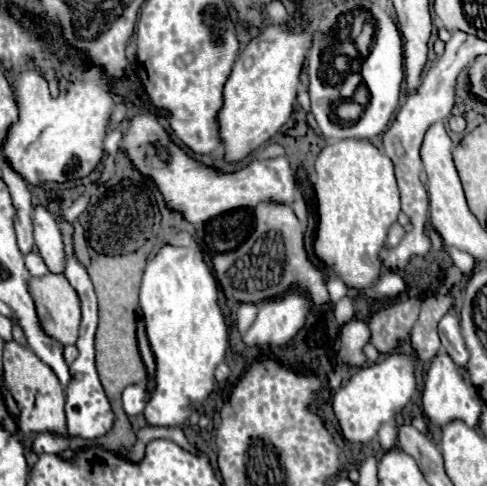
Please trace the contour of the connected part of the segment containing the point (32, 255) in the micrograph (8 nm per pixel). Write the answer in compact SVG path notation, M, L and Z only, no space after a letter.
M30 251L30 253L26 255L26 267L28 267L30 275L34 275L34 277L42 277L42 275L48 273L48 267L46 267L44 259L42 259L40 253L36 253L36 251Z

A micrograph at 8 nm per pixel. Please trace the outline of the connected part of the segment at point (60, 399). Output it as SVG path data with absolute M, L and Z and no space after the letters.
M10 339L4 343L4 403L12 417L16 417L22 433L42 433L58 431L66 435L66 415L64 415L64 387L60 385L56 373L26 345Z

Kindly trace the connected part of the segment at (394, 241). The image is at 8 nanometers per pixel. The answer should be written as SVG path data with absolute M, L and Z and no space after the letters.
M394 223L394 225L390 227L390 231L388 231L388 241L386 241L386 245L388 245L388 247L396 247L402 237L404 237L402 225L400 225L400 223Z

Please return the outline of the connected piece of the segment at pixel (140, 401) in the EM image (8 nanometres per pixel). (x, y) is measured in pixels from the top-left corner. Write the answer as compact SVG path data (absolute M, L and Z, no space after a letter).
M142 385L126 387L124 395L122 395L122 401L124 401L124 411L128 415L142 413L144 405L146 405L146 387L142 387Z

